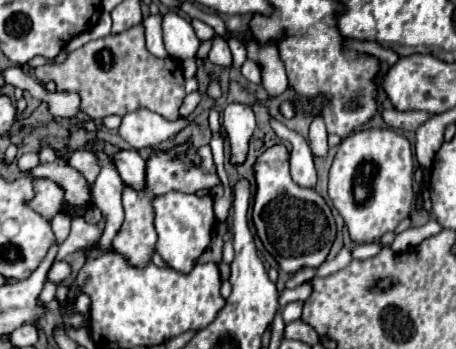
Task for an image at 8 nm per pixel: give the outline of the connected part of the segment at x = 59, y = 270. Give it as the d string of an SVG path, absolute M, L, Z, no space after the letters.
M54 262L46 274L46 280L50 282L60 282L66 278L70 278L70 266L66 262Z

